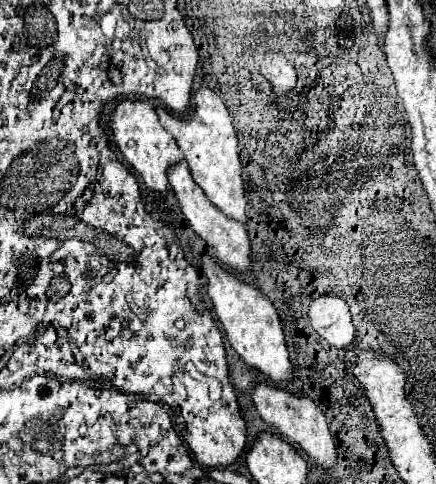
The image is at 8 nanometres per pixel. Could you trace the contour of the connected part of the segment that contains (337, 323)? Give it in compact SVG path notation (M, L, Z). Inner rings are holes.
M320 295L310 303L308 311L312 327L322 339L334 347L348 347L354 341L354 325L348 305L340 297Z

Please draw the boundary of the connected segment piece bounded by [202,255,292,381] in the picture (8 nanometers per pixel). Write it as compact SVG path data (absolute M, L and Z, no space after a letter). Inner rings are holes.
M208 255L202 257L202 271L208 277L208 295L214 303L214 311L226 331L226 337L234 351L254 369L270 377L272 381L288 381L292 379L292 365L288 359L288 349L284 343L284 333L280 327L280 319L272 301L262 295L250 283L236 279L232 273L214 263Z

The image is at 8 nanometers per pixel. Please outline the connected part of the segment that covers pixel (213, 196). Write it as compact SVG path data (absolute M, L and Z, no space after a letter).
M200 87L194 91L192 105L182 117L174 117L166 107L156 105L160 123L172 131L184 159L190 165L194 181L206 193L206 197L228 217L246 225L246 195L242 185L242 163L238 151L238 137L224 101L210 89Z

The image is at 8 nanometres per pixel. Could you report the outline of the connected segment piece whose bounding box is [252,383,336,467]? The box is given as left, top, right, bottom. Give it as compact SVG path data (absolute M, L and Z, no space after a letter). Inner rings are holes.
M256 383L252 389L252 401L254 401L258 415L270 427L274 427L282 437L298 443L314 461L318 461L324 467L330 467L336 463L334 439L328 431L324 413L312 399L308 399L306 395L300 395L300 393L290 393L286 389L280 389L280 387L274 387L268 383Z

